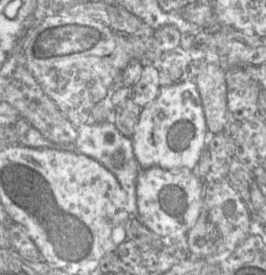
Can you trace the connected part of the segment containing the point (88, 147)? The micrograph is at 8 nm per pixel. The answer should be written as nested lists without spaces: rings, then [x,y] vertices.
[[[112,120],[84,124],[77,127],[77,132],[75,151],[97,160],[115,175],[126,194],[128,213],[138,218],[136,184],[140,167],[133,151],[132,138],[123,135]]]

